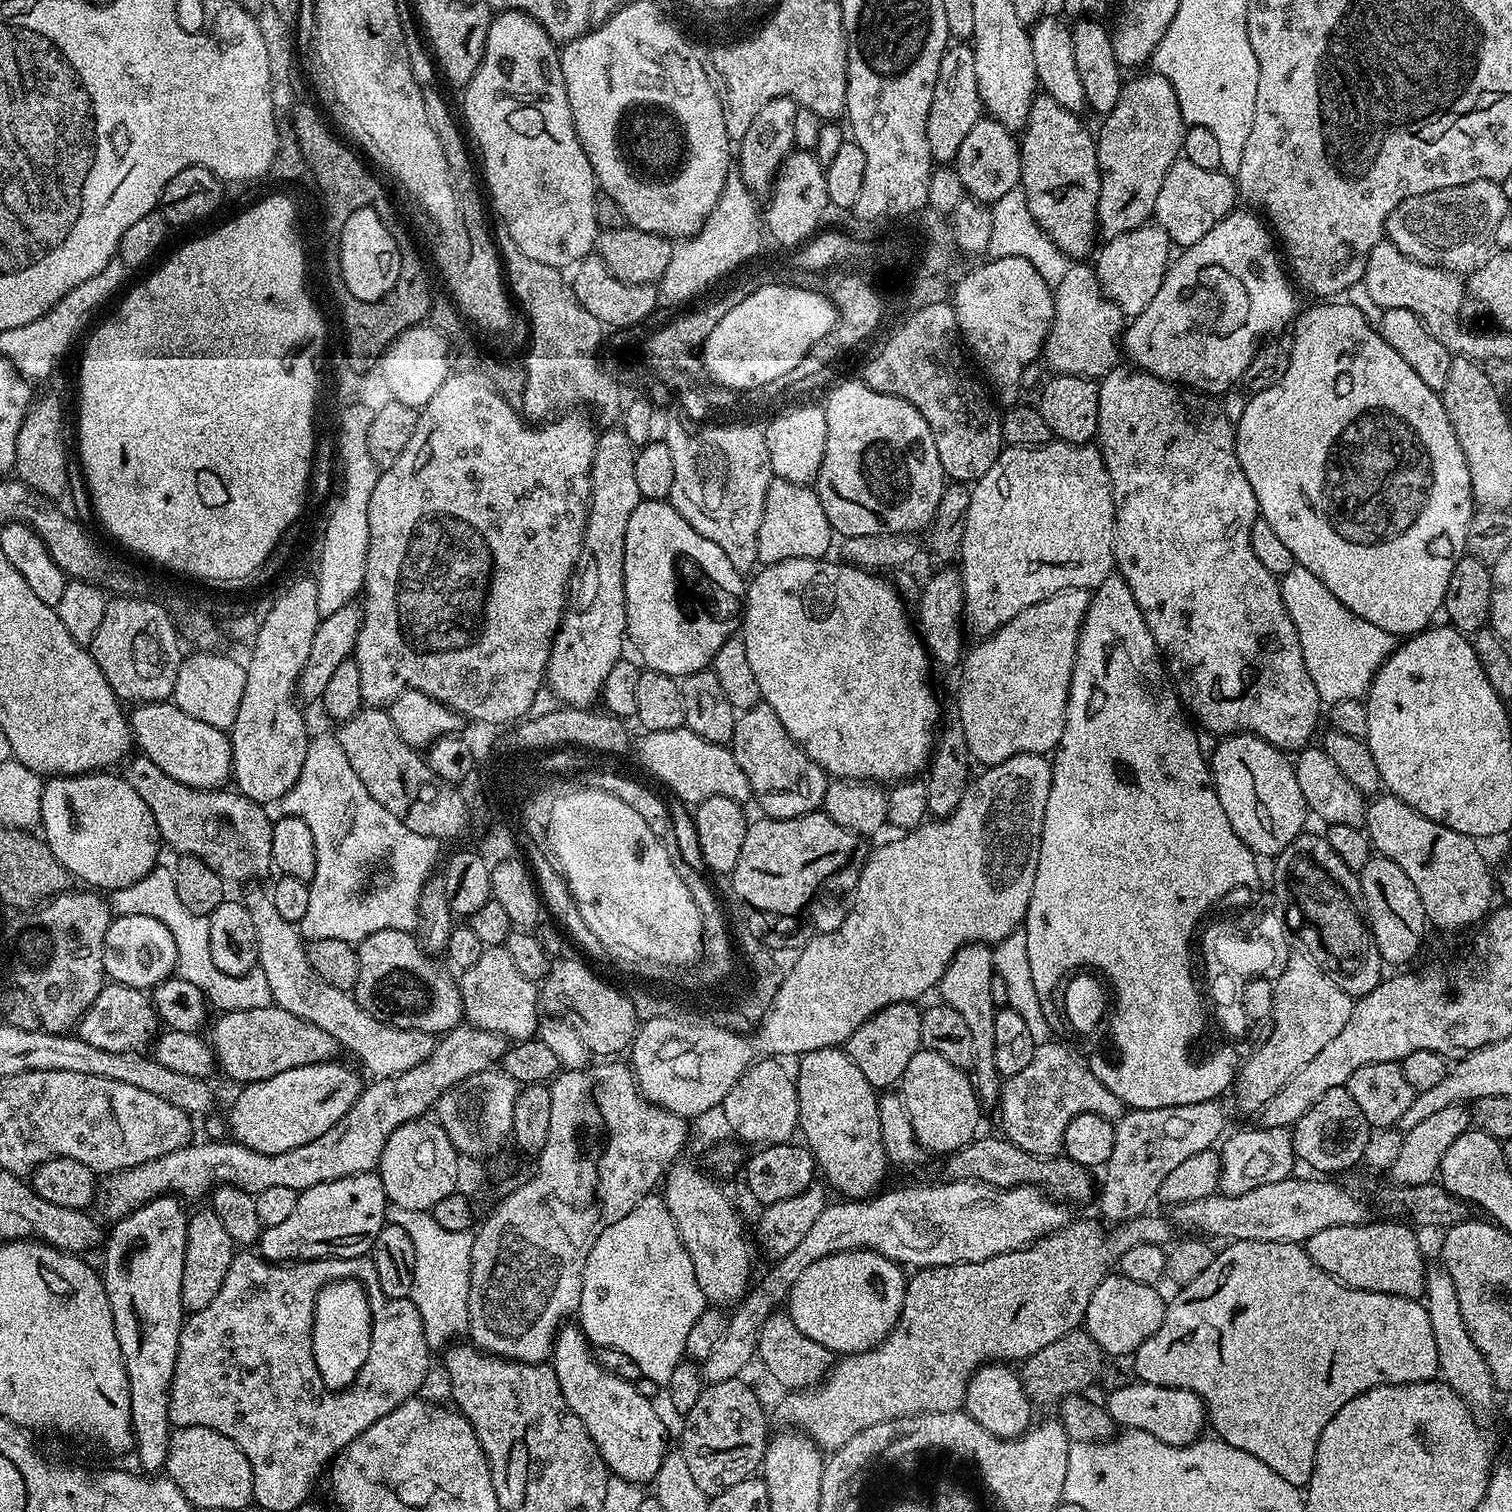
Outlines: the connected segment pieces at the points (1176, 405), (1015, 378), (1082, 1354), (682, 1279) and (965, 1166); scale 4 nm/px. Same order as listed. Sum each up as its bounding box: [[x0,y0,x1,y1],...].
[[1096,366,1322,750],[950,258,1056,406],[1018,1330,1106,1405],[578,1194,706,1386],[943,1136,1094,1202]]

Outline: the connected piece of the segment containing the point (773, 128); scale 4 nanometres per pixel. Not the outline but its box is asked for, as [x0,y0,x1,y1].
[738,96,798,198]

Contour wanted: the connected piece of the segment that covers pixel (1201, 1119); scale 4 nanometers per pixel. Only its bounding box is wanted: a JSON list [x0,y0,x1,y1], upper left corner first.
[1098,1099,1228,1222]

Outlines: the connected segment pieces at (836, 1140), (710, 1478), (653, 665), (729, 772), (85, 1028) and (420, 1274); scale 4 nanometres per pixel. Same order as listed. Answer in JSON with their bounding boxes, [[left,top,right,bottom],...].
[[794,1047,890,1201],[678,1378,770,1498],[624,499,746,678],[638,726,752,806],[78,982,160,1053],[386,1206,473,1349]]

